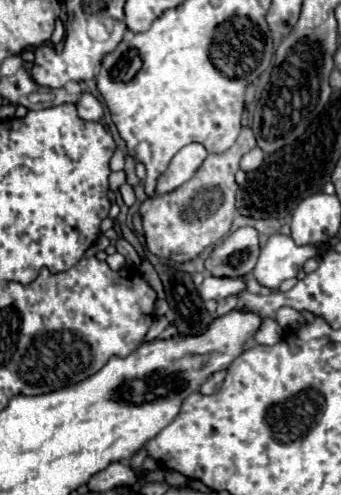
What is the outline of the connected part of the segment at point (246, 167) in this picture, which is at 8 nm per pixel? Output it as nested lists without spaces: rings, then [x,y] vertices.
[[[254,147],[252,151],[248,151],[244,157],[242,157],[242,161],[240,161],[240,169],[242,171],[254,171],[256,167],[260,167],[260,163],[264,161],[264,151],[260,149],[260,147]]]

